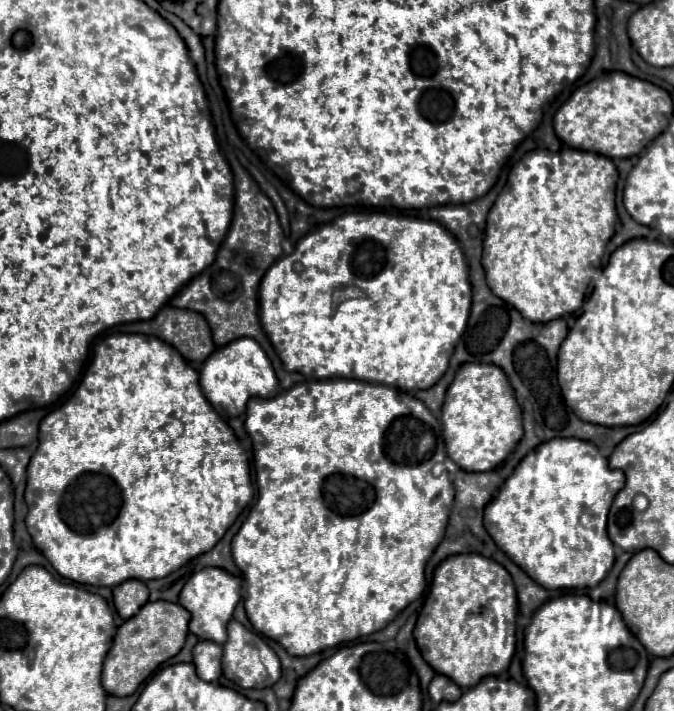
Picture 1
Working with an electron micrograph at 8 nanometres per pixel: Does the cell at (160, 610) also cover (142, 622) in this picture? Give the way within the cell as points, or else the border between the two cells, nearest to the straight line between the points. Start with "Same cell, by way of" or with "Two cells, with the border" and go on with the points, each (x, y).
Same cell, by way of (140, 621)

